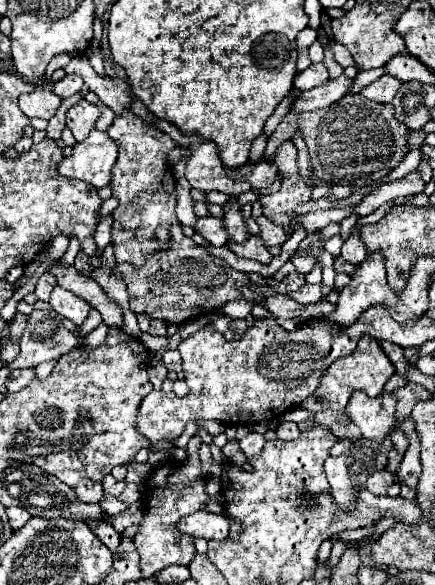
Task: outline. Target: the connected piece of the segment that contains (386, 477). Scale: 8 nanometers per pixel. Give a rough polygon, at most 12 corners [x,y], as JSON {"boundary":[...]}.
{"boundary":[[386,468],[368,476],[366,488],[372,494],[386,494],[394,484],[392,472]]}

